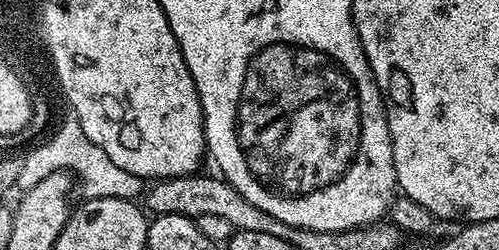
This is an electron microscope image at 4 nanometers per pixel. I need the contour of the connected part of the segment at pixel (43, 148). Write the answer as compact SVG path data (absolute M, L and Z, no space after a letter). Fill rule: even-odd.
M67 116L62 122L62 127L55 132L54 139L51 142L44 142L35 145L25 155L26 163L19 174L17 183L23 191L31 190L49 174L65 171L74 176L79 174L82 177L82 190L86 198L123 197L122 181L124 181L124 175L122 169L118 165L112 164L112 160L108 160L104 148L96 148L96 144L92 144L92 140L88 140L88 136L84 136L84 128L80 128L77 118Z

